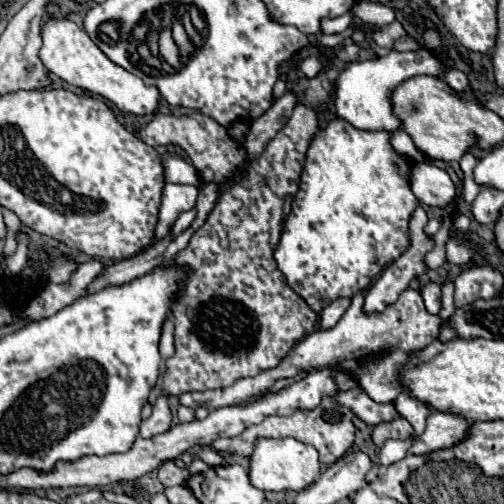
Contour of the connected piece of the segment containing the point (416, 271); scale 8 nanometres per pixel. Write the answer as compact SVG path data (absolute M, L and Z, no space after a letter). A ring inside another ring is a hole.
M416 207L414 209L414 213L412 213L412 217L410 217L410 225L408 225L408 229L410 229L410 247L396 259L396 261L392 261L392 265L388 265L384 271L382 271L382 275L370 285L370 289L368 289L368 293L366 293L366 299L364 299L364 313L378 313L378 311L384 311L388 305L392 305L396 299L398 299L398 295L408 287L408 283L414 279L414 277L418 277L418 275L422 275L424 271L426 271L426 265L424 265L424 255L434 247L434 241L432 241L432 237L428 237L428 235L424 235L424 231L422 231L422 227L426 225L426 215L424 215L424 209L422 207Z

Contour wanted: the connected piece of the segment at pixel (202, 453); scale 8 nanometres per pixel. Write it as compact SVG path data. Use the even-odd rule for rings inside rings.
M202 447L202 449L200 449L196 455L210 467L218 467L224 463L222 455L220 455L218 451L210 449L210 447Z

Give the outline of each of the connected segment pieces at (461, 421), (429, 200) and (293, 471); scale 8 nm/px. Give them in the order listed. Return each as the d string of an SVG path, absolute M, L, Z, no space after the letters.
M432 411L426 431L414 441L410 453L424 455L440 449L450 449L452 445L458 445L460 441L464 441L464 437L468 437L468 425L470 421L460 415Z
M416 163L412 167L410 189L420 203L440 209L446 207L456 195L456 185L452 183L450 175L444 169L430 163Z
M292 437L286 439L256 439L248 477L260 491L302 491L320 477L320 461L314 447L304 445Z

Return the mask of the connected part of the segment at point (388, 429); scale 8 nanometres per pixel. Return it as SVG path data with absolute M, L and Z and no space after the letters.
M394 419L390 423L380 423L374 427L372 441L376 447L382 447L386 439L408 439L414 433L412 425L406 419Z

